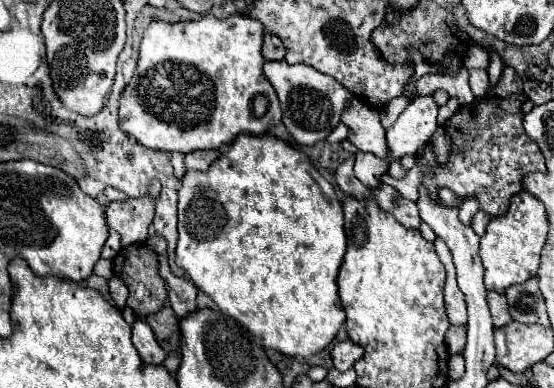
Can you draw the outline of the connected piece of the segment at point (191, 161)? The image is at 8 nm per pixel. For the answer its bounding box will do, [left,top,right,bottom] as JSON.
[184,150,220,170]

